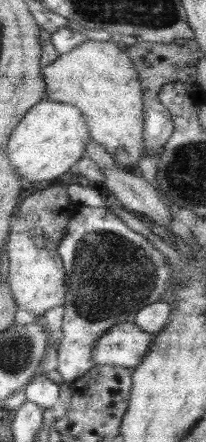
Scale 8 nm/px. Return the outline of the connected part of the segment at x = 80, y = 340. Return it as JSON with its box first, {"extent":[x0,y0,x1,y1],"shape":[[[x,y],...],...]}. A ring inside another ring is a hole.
{"extent":[57,207,177,382],"shape":[[[79,207],[75,215],[68,221],[68,226],[63,240],[58,247],[66,277],[66,294],[64,319],[62,321],[62,339],[57,353],[57,369],[66,382],[76,381],[81,375],[86,374],[95,367],[92,358],[96,339],[104,335],[114,323],[134,321],[141,308],[158,301],[167,291],[174,293],[177,287],[172,278],[172,265],[165,256],[154,249],[152,243],[144,235],[129,229],[124,221],[119,219],[106,207],[91,208]]]}

